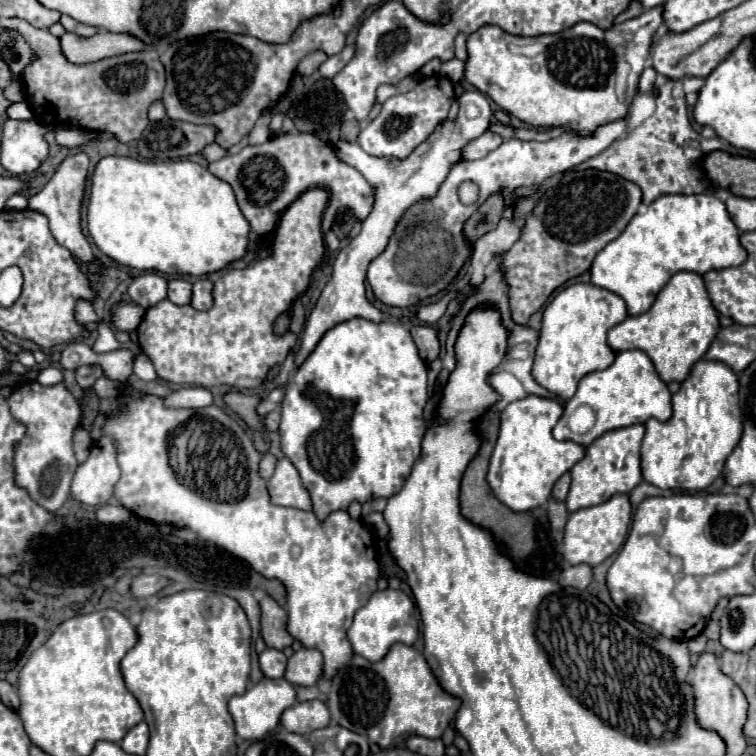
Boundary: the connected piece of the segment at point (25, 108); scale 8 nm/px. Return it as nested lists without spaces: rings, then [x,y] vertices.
[[[28,101],[10,103],[10,105],[8,105],[8,109],[6,109],[6,115],[8,115],[10,119],[22,119],[22,121],[30,121],[30,119],[34,119],[34,117],[36,117]]]

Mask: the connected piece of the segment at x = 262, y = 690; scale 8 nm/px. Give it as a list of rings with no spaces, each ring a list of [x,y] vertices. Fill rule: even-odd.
[[[262,679],[252,689],[248,689],[244,695],[234,695],[228,703],[228,709],[232,713],[232,719],[236,723],[236,733],[242,739],[262,739],[266,733],[270,733],[278,721],[284,709],[292,707],[296,703],[296,687],[288,683],[286,679]]]

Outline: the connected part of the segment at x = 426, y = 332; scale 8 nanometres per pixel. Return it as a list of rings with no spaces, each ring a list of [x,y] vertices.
[[[416,325],[410,329],[412,331],[412,339],[420,351],[420,357],[424,361],[434,361],[440,353],[440,343],[436,339],[436,329],[428,327],[428,325]]]

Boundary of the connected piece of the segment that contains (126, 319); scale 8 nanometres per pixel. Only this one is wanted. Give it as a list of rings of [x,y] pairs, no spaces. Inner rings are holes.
[[[118,303],[114,309],[114,323],[118,329],[132,331],[140,325],[144,315],[144,309],[140,305],[128,305],[128,303]]]

